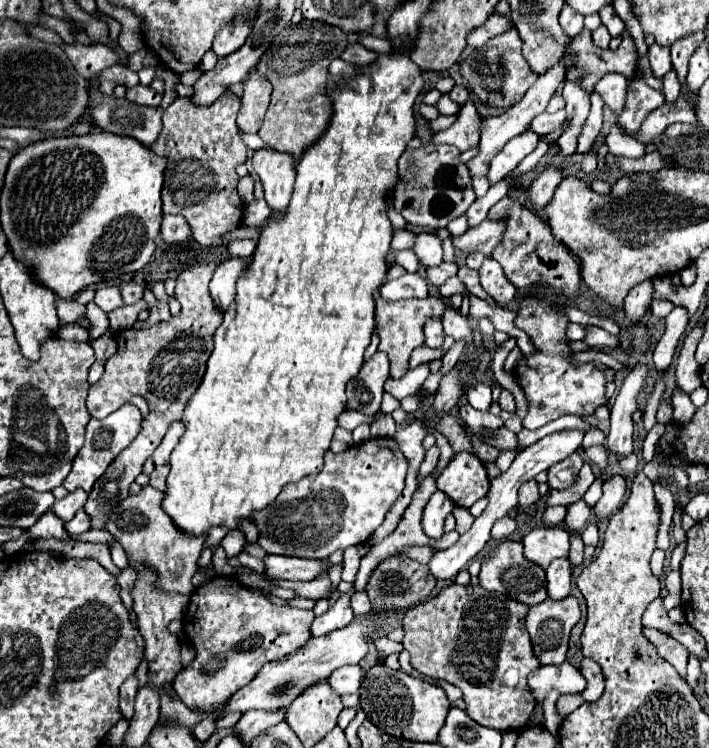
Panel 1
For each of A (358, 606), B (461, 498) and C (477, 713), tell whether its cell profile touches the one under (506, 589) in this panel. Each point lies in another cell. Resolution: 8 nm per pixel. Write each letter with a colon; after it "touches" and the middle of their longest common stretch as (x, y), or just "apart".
A: apart
B: apart
C: touches (504, 596)

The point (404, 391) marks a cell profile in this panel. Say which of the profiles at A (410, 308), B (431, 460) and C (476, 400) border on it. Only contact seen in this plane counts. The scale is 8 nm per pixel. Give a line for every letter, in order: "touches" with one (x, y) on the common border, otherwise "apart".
A: touches (401, 376)
B: apart
C: apart

